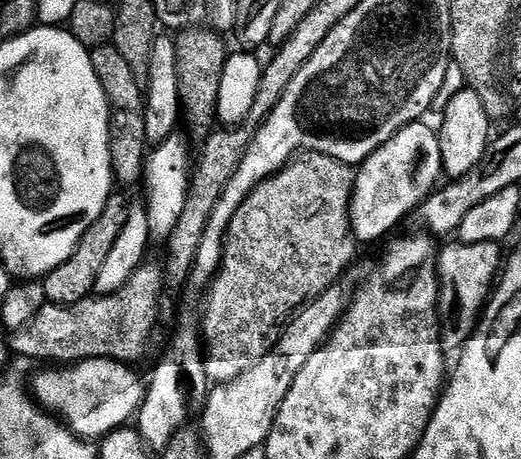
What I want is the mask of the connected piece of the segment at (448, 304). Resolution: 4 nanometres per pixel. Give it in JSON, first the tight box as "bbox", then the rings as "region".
{"bbox":[435,241,503,348],"region":[[[458,241],[454,245],[445,246],[442,250],[440,247],[435,258],[435,275],[439,287],[439,326],[443,331],[443,342],[446,347],[457,348],[469,337],[482,315],[490,297],[489,288],[493,282],[495,284],[502,267],[503,254],[501,258],[501,246],[496,242],[467,244]]]}

